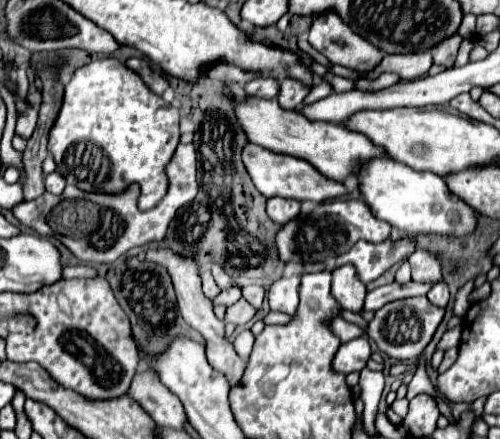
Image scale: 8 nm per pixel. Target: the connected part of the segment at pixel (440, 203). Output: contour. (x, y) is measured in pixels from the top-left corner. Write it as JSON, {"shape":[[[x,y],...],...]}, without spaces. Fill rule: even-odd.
{"shape":[[[371,158],[359,166],[355,174],[363,202],[375,218],[389,222],[405,234],[455,234],[465,236],[473,232],[477,214],[471,206],[449,194],[445,180],[437,174],[417,172],[391,158]]]}

